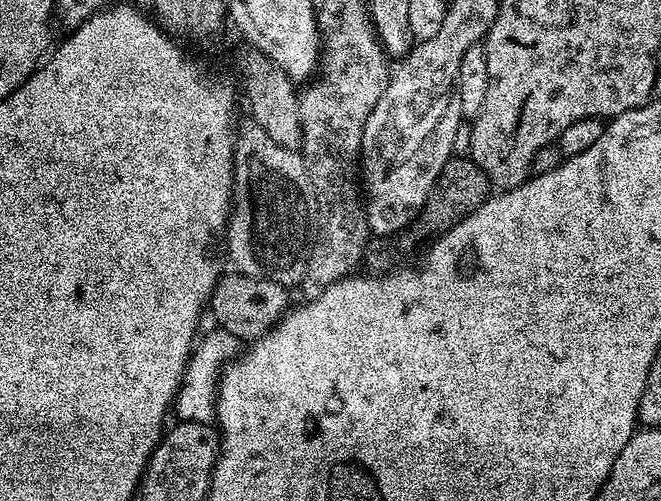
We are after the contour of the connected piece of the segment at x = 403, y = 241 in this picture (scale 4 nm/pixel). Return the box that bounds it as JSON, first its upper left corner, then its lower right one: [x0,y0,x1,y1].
[363,158,489,274]

